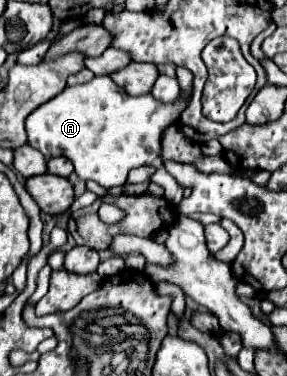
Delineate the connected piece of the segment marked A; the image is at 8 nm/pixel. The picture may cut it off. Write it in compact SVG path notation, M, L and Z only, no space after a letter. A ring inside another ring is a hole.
M94 76L86 84L64 88L60 94L56 94L52 100L44 102L42 106L38 106L26 118L28 144L34 146L36 150L40 150L46 158L66 156L68 160L72 160L74 172L82 180L94 180L94 182L98 182L104 188L124 186L126 176L128 176L128 172L132 168L138 168L139 166L144 166L144 164L155 166L157 170L155 183L164 188L164 197L173 206L178 206L183 198L183 188L165 170L163 161L158 156L160 156L160 136L162 136L164 128L170 126L170 124L176 124L176 120L180 118L180 114L186 108L186 104L188 104L186 100L178 98L176 102L168 104L168 108L164 108L164 104L158 102L158 100L154 100L152 94L130 96L124 90L120 90L120 86L116 86L110 76Z

